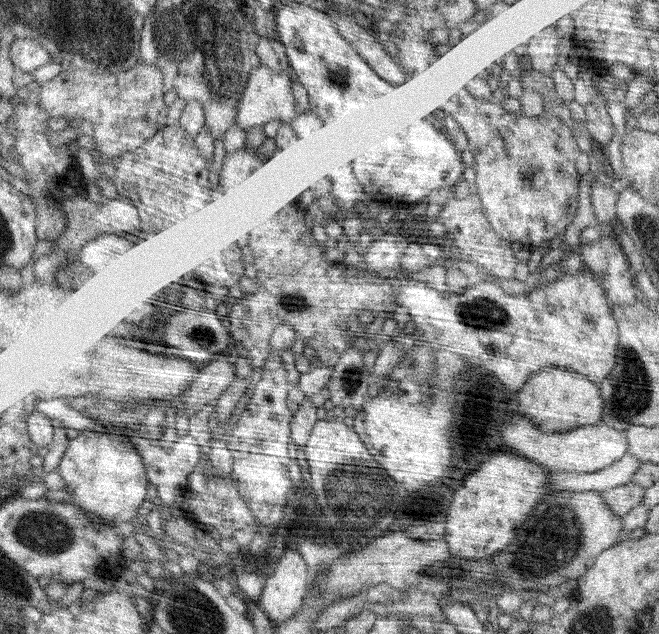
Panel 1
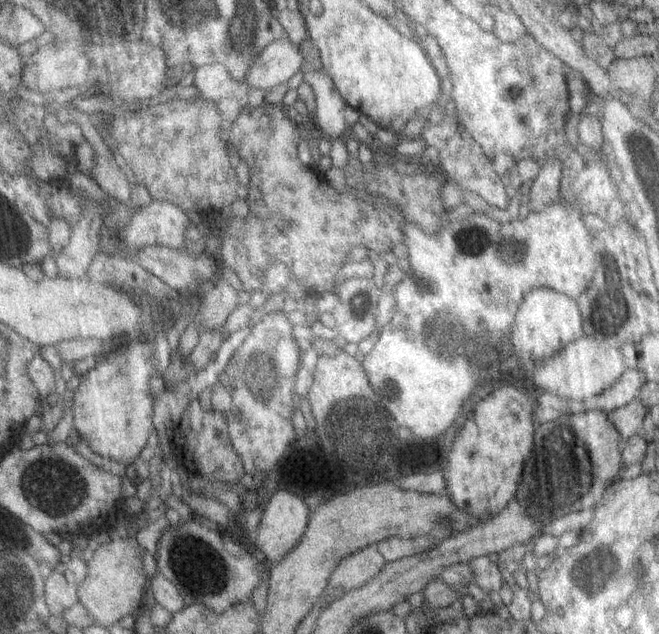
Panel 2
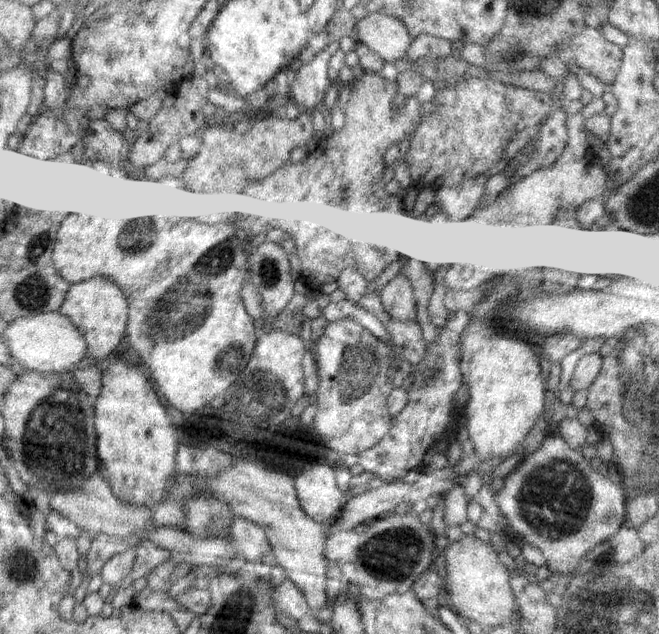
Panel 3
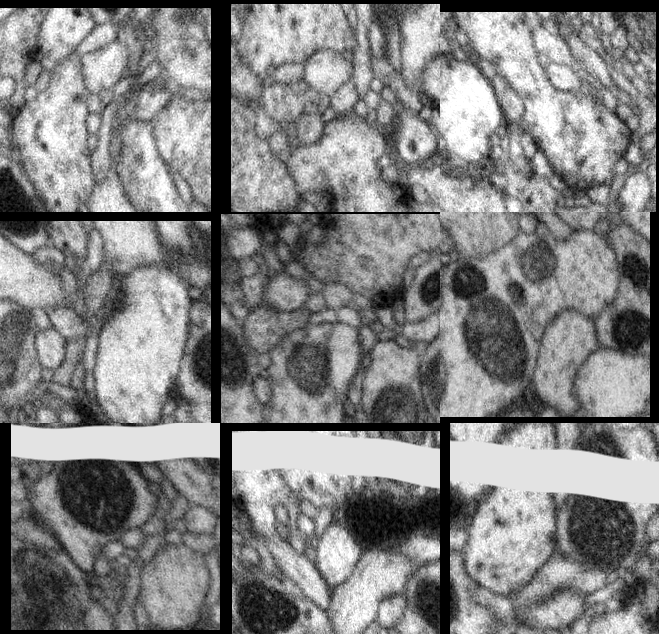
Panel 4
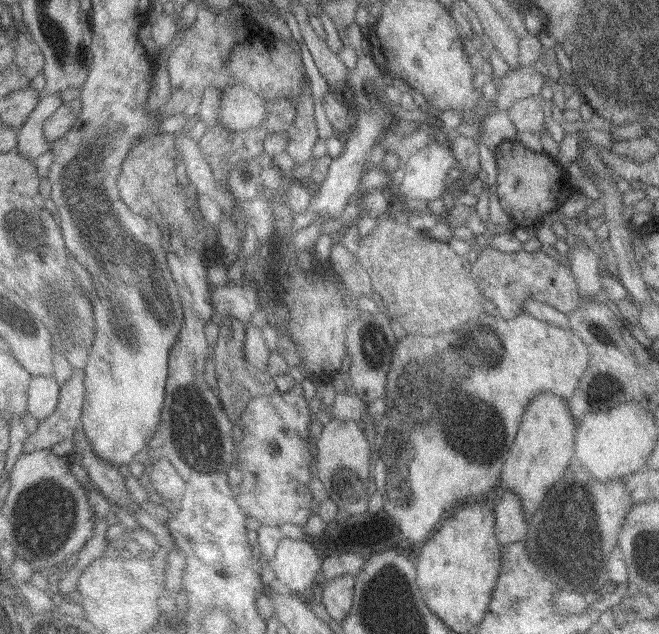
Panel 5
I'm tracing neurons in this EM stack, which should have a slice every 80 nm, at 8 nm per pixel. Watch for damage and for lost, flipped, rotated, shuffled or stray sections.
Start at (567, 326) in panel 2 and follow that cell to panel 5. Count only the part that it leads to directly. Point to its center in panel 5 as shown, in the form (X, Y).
(541, 451)

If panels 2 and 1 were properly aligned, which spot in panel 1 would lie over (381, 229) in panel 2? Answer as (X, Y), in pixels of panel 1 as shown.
(387, 303)

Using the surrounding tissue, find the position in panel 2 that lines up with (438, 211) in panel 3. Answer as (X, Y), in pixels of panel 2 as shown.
(199, 239)

